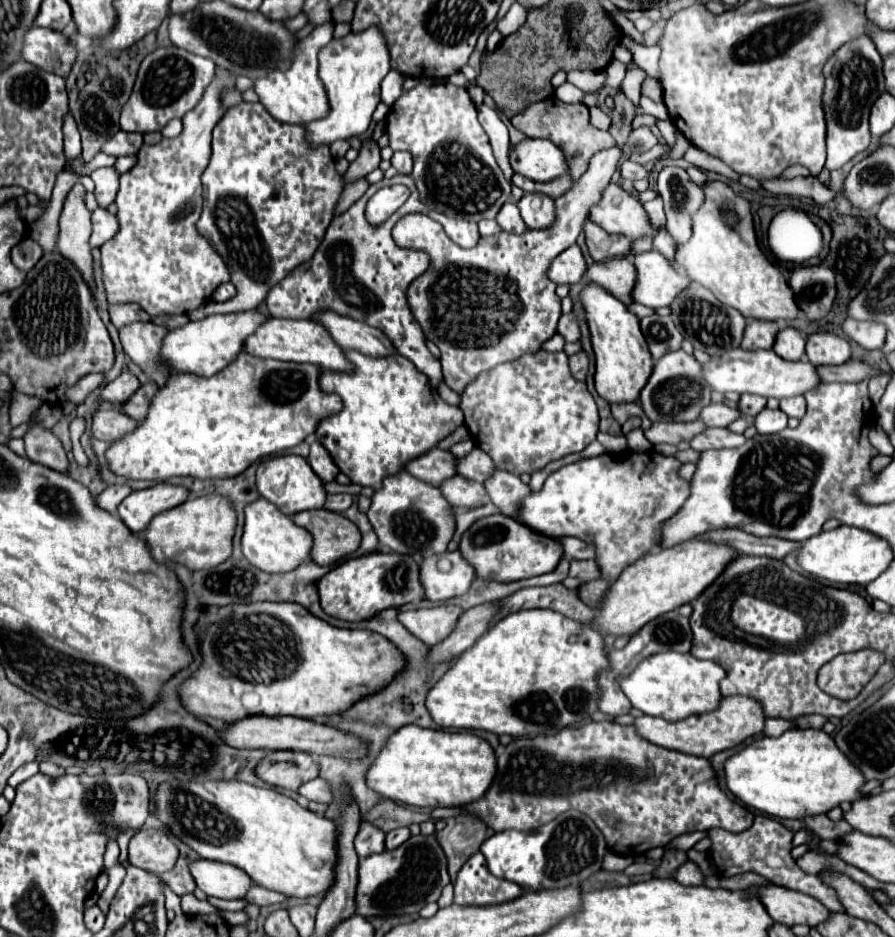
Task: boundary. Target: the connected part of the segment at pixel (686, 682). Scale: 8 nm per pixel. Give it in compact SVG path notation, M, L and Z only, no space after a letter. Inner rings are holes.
M665 651L643 659L627 677L619 681L619 685L631 705L643 711L645 715L679 721L689 715L699 715L717 709L721 701L719 681L723 677L725 671L715 661L701 661L691 653Z

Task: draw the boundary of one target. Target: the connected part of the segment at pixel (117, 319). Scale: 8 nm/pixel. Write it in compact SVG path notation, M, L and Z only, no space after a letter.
M123 303L123 305L109 305L109 315L111 315L111 323L119 329L123 325L135 323L135 321L149 321L151 317L137 305L137 303Z

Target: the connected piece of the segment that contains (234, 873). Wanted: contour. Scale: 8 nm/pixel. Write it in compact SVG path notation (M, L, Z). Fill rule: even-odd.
M197 859L189 865L197 887L211 897L219 899L243 899L253 885L251 877L235 865Z

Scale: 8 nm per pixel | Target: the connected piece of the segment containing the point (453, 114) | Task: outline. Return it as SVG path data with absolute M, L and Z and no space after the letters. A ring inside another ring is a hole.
M448 82L433 85L419 83L393 103L385 119L385 125L389 135L389 147L393 151L409 151L413 155L411 177L417 185L421 203L429 209L441 211L443 215L453 219L477 223L481 219L495 219L503 203L511 199L511 183L505 179L503 171L495 161L489 139L477 121L475 103L471 101L465 87L457 87Z

